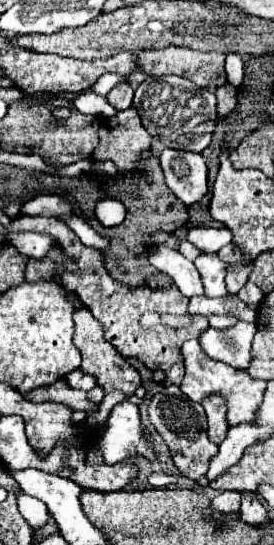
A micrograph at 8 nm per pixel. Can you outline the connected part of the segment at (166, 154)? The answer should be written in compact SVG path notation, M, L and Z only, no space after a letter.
M164 149L160 153L162 171L170 191L184 203L198 203L208 191L208 169L200 153Z

